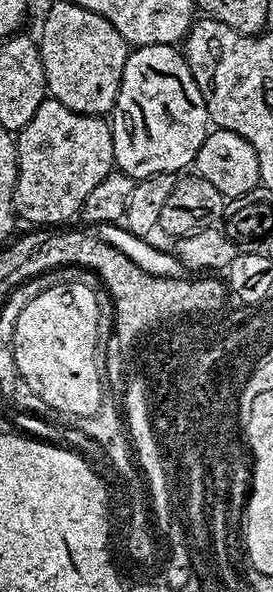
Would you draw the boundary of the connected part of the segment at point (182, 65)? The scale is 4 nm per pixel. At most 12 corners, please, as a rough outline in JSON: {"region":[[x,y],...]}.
{"region":[[172,45],[129,50],[110,112],[134,180],[191,168],[206,101]]}

